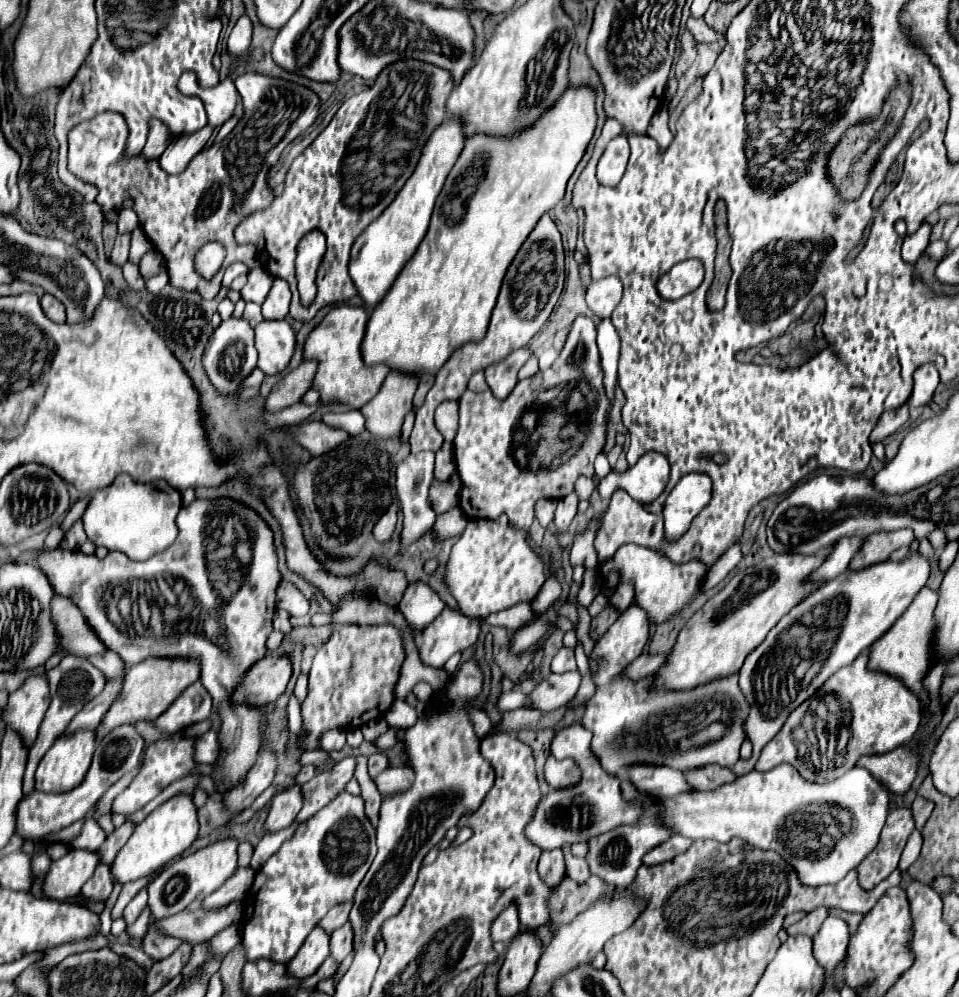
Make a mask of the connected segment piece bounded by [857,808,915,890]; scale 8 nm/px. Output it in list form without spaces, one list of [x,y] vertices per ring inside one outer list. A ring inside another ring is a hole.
[[[895,808],[889,812],[879,844],[857,868],[859,884],[863,890],[873,890],[897,868],[899,856],[913,828],[913,816],[909,808]]]

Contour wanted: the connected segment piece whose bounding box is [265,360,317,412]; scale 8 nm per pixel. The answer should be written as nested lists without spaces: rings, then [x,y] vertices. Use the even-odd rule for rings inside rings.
[[[303,360],[299,368],[287,372],[267,396],[265,400],[267,412],[279,412],[295,402],[301,402],[301,398],[313,384],[315,372],[317,372],[317,360]]]

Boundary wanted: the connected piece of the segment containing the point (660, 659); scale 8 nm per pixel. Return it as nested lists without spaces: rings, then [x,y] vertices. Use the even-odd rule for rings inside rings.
[[[643,654],[641,658],[635,660],[635,664],[629,664],[625,674],[631,680],[641,680],[643,676],[655,674],[665,664],[665,660],[667,660],[667,656],[663,656],[663,654]]]

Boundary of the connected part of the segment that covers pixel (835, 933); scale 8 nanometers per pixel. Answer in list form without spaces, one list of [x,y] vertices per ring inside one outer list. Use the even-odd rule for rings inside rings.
[[[829,916],[813,936],[813,956],[825,968],[825,972],[831,974],[837,966],[841,966],[847,944],[849,926],[841,918]]]

